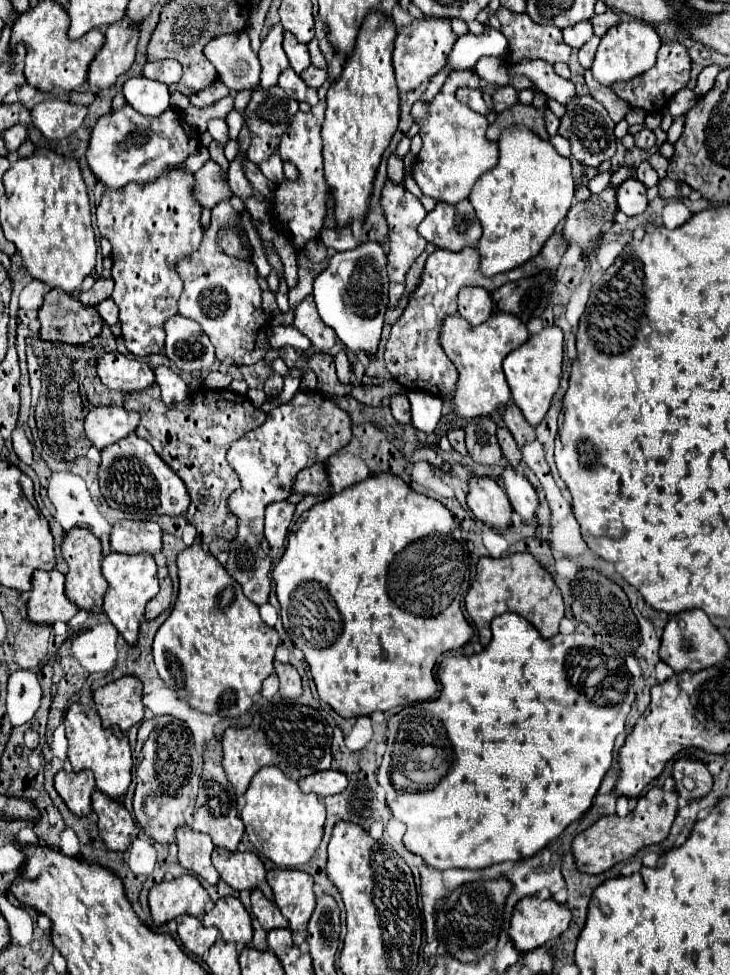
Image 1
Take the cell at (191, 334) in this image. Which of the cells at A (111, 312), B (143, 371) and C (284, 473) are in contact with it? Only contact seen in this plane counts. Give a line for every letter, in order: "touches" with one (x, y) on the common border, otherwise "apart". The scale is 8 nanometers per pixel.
A: apart
B: apart
C: apart

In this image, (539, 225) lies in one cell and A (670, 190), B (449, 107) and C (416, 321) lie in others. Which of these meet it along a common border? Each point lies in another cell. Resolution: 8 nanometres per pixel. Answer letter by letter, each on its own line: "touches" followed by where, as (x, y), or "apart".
A: apart
B: touches (486, 170)
C: touches (496, 274)

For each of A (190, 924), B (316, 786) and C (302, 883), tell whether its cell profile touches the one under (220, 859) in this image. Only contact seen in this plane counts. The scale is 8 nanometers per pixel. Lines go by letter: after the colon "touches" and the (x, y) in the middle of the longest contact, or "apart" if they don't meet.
A: apart
B: apart
C: touches (269, 885)

